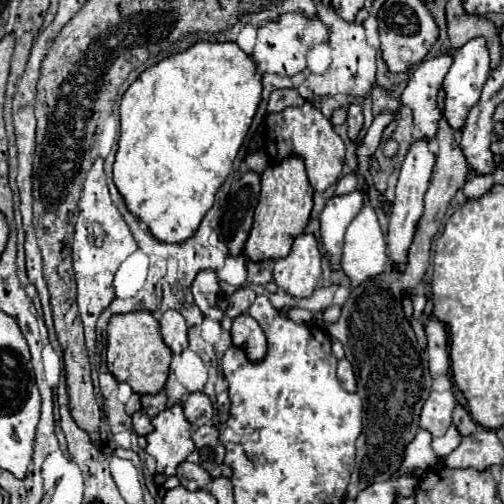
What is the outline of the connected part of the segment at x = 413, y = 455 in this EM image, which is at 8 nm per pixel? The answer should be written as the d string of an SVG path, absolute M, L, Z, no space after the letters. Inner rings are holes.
M419 430L415 434L415 438L405 446L403 450L403 462L399 466L399 470L391 476L391 478L399 478L399 476L405 476L405 474L411 474L415 468L419 470L429 470L437 464L437 456L431 448L431 432L427 430Z

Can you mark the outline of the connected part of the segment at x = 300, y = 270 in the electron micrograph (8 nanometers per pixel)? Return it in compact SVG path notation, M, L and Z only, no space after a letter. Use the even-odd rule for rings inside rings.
M313 234L299 236L289 256L275 260L275 284L293 298L307 298L321 280L321 252Z

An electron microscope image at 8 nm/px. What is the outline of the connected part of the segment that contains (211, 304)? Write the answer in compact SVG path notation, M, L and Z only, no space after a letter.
M211 270L199 272L199 276L193 282L191 292L193 292L195 304L201 308L201 312L205 316L209 316L217 322L223 320L225 308L227 308L227 296L225 296L225 292L221 294L215 272L211 272Z

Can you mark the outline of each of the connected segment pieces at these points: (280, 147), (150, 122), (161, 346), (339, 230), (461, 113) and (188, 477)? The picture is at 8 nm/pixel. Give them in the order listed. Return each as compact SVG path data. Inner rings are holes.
M305 102L301 108L285 108L277 114L269 114L267 128L267 156L271 164L279 164L289 156L303 158L307 178L313 190L325 190L339 180L345 162L345 144L335 134L331 122L321 114L319 108Z
M197 42L193 44L189 50L173 54L171 58L165 58L163 62L147 68L123 94L121 100L121 136L119 136L119 144L117 144L117 154L115 154L115 164L113 164L113 182L119 190L119 194L125 200L127 210L139 218L141 222L147 224L149 232L165 244L181 244L185 240L189 240L195 230L199 228L203 216L209 212L209 208L215 202L215 194L219 190L219 186L223 184L223 180L229 176L231 168L233 168L233 160L241 148L241 142L251 126L251 120L257 112L257 106L261 102L261 74L257 74L257 68L253 64L253 60L237 46L231 42L225 44L217 44L217 42Z
M151 312L115 314L107 326L107 368L119 380L127 382L137 394L157 394L163 390L169 374L171 350L159 336L159 322Z
M359 190L343 194L343 196L331 196L325 202L325 208L319 216L321 222L321 244L331 260L331 268L341 268L341 250L343 250L343 234L349 226L349 222L359 214L363 208L363 194Z
M477 36L477 38L471 38L465 46L461 46L457 52L455 52L455 58L453 58L453 64L443 80L443 90L445 90L445 110L443 110L443 116L445 120L449 122L449 126L453 130L461 130L467 122L467 114L469 110L479 102L481 98L481 90L489 78L489 74L493 72L491 66L489 66L489 50L487 50L487 42L485 38Z
M181 462L177 466L177 478L181 480L181 486L187 490L201 490L211 482L211 476L191 462Z

